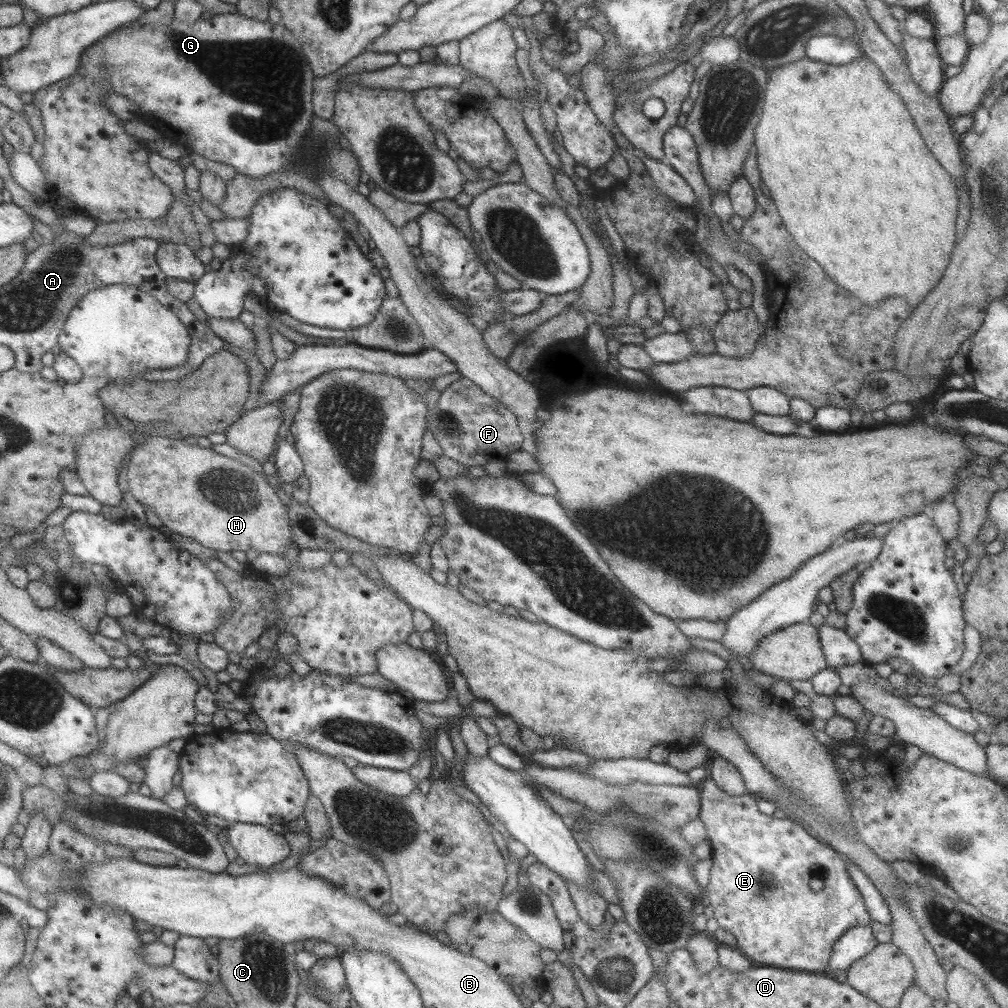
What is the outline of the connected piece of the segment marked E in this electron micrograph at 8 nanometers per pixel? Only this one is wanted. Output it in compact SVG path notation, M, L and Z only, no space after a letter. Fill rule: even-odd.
M709 776L697 786L700 801L698 818L705 827L706 839L712 848L707 905L713 909L712 917L718 928L733 934L738 952L753 964L826 973L833 943L845 930L872 923L859 891L849 879L841 856L792 817L780 820L761 814L755 805L757 798L750 793L731 796L721 791ZM811 878L821 879L821 889L813 891L809 887Z

